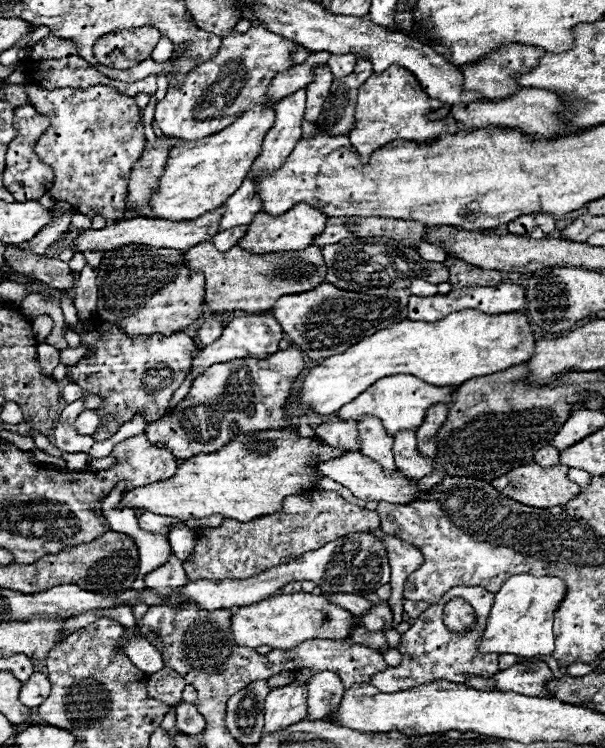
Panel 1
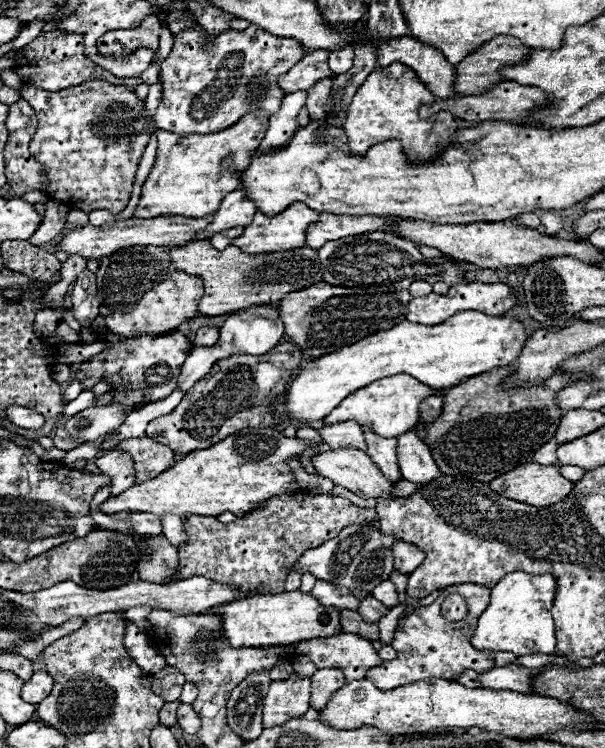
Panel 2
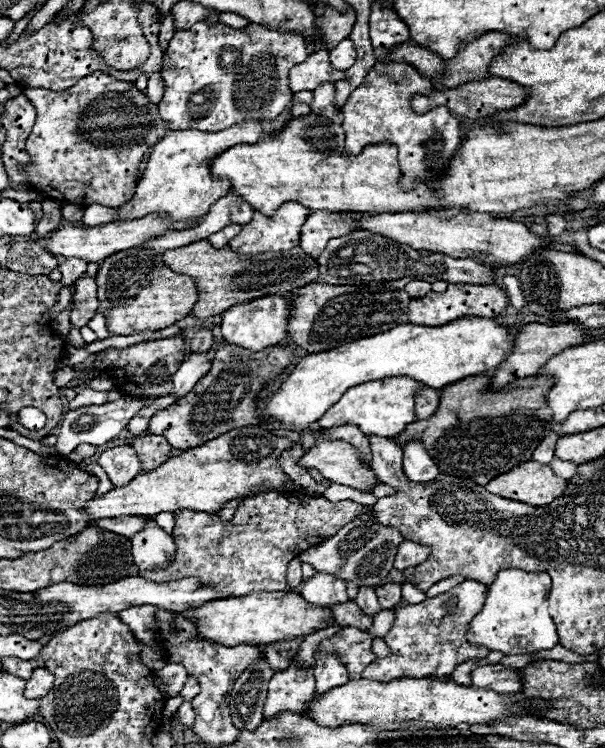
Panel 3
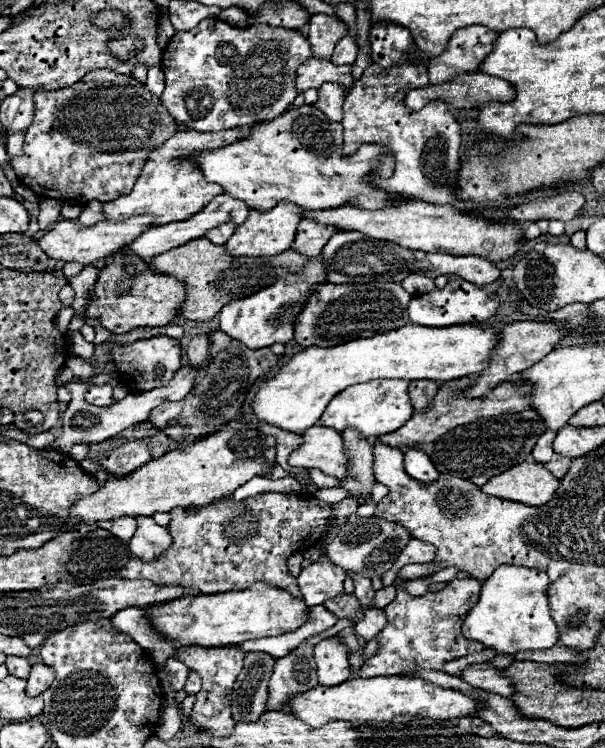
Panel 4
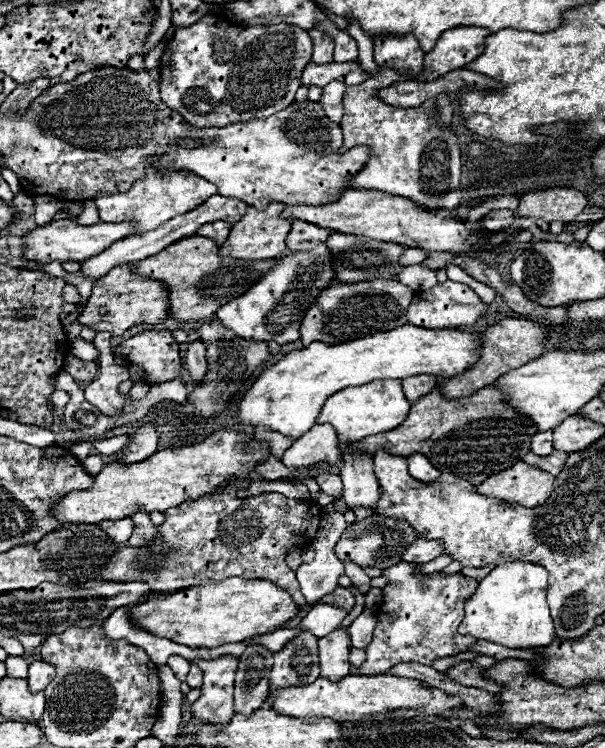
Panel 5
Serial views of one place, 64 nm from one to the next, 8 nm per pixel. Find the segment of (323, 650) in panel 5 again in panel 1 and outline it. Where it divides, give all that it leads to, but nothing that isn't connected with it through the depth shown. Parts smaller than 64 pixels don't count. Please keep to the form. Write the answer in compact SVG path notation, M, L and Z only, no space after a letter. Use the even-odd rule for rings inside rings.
M316 672L308 680L308 718L326 720L326 716L330 716L338 708L342 692L344 686L336 672Z

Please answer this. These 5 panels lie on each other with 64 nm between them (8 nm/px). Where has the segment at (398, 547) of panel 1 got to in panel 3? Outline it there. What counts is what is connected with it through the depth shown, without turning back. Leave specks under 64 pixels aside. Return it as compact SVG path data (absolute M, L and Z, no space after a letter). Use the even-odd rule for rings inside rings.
M406 540L398 548L398 554L396 554L396 560L394 560L394 568L402 571L408 566L418 566L424 560L428 560L428 556L430 556L430 548L428 546L422 546L422 544Z

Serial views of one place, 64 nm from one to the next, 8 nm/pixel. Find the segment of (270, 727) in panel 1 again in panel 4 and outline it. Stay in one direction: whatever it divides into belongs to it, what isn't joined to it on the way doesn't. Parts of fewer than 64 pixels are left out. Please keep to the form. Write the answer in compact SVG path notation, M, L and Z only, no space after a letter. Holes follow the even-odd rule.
M302 640L298 648L276 660L270 678L266 710L282 710L288 696L294 696L296 692L306 692L316 684L318 674L314 662L314 646L310 646L308 640Z

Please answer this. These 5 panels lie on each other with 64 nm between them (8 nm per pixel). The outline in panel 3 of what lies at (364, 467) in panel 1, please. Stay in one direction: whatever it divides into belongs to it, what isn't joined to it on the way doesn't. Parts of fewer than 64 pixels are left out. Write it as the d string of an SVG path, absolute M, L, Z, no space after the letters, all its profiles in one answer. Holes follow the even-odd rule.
M316 430L316 446L312 446L298 464L316 468L324 478L334 484L344 484L360 492L372 492L380 484L370 466L360 462L358 452L344 440L330 440L324 430Z

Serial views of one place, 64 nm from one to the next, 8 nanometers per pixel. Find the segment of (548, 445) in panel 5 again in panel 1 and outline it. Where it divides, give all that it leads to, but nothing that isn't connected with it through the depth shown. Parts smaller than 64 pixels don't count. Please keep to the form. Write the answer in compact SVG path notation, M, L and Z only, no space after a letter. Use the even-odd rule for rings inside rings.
M546 446L546 448L540 448L534 456L534 462L538 466L556 466L560 462L560 456L558 456L558 450L552 448L552 446Z

